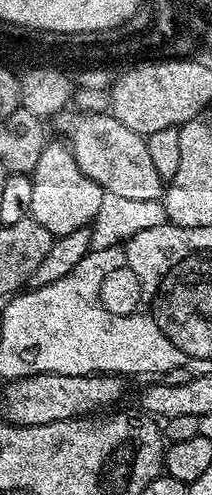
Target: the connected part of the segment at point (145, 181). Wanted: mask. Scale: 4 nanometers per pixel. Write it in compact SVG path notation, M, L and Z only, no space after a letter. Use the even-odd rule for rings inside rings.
M126 123L123 126L123 133L121 137L105 137L105 135L89 137L83 144L85 174L103 187L108 186L108 192L111 195L113 193L114 198L135 201L160 200L164 196L165 181L157 173L149 156L146 138L136 128Z

